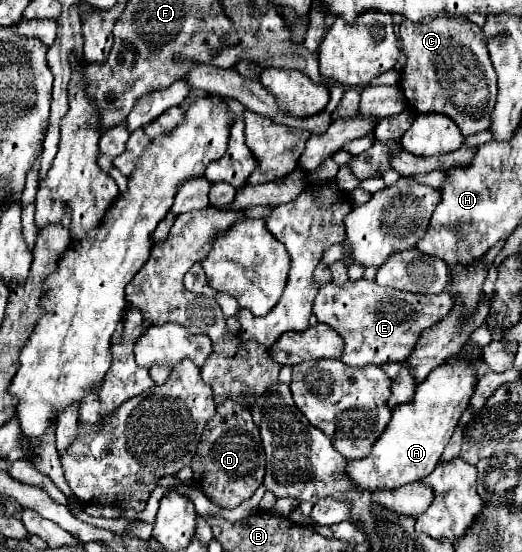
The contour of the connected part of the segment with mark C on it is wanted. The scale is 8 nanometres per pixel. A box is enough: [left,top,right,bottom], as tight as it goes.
[399,16,497,136]

